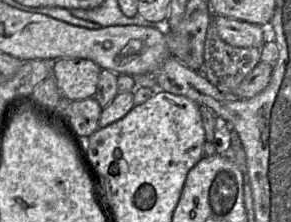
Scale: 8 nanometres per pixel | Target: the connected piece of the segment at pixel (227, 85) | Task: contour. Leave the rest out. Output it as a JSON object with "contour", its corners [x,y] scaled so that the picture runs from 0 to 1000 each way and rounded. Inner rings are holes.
{"contour":[[[735,90],[711,135],[691,329],[773,428],[804,428],[838,351],[897,279],[897,216],[818,216],[770,189]]]}

